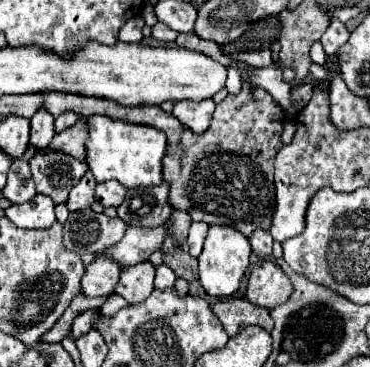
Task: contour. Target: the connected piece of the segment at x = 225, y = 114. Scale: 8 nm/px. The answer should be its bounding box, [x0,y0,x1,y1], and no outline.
[39,75,283,237]

